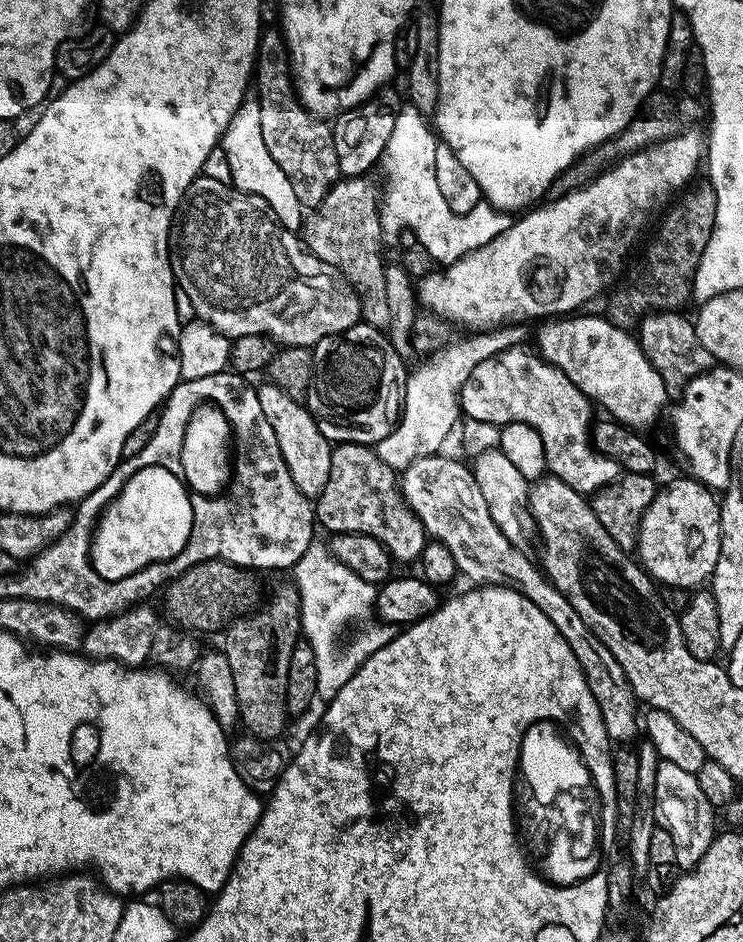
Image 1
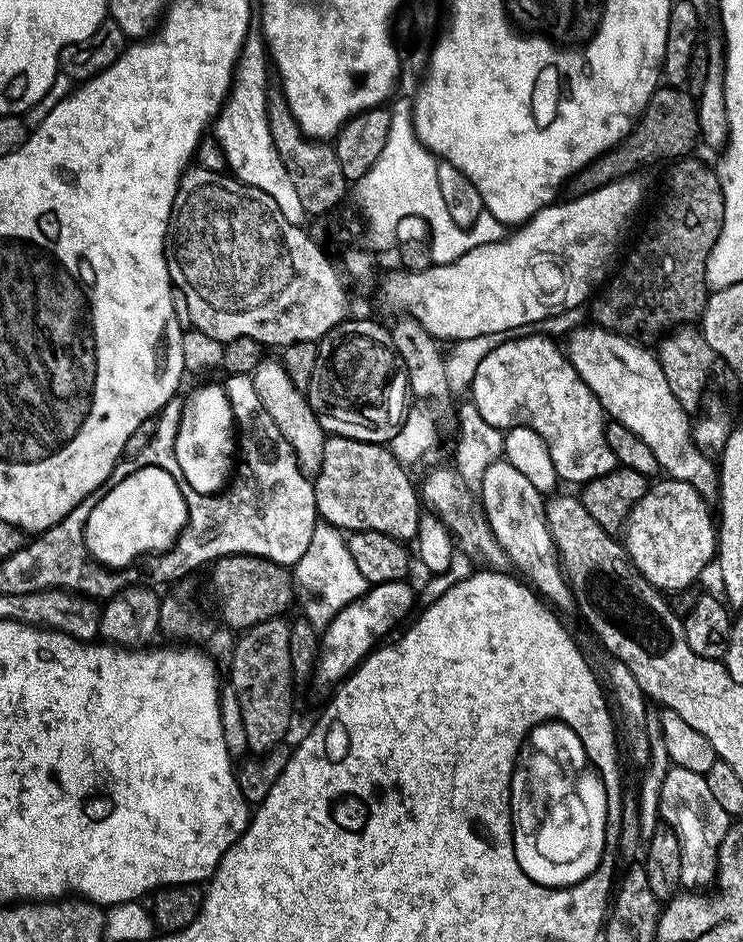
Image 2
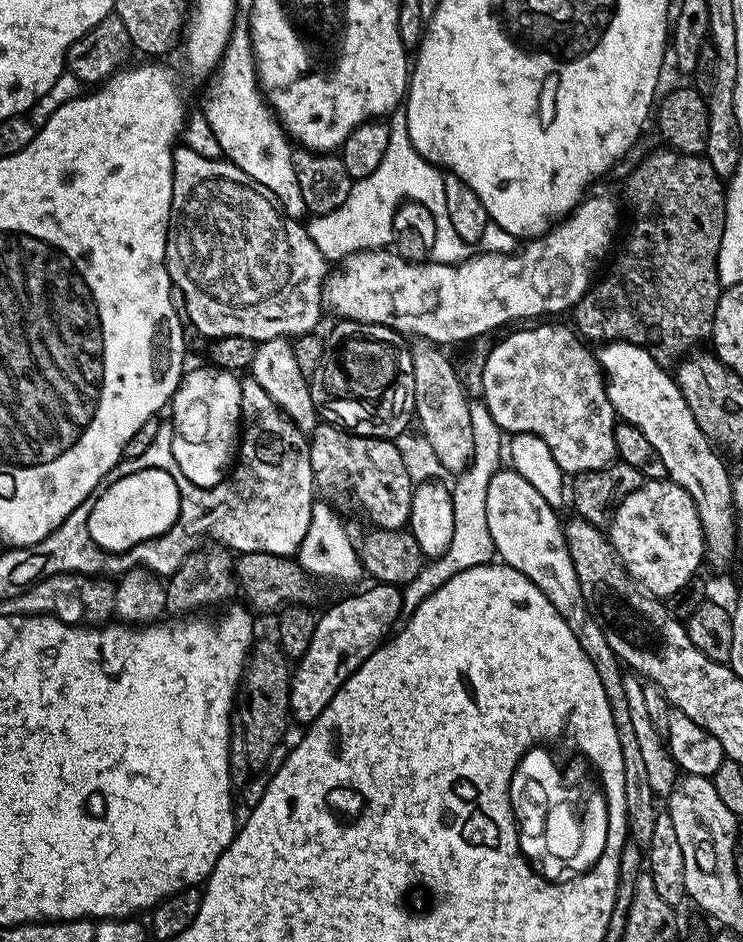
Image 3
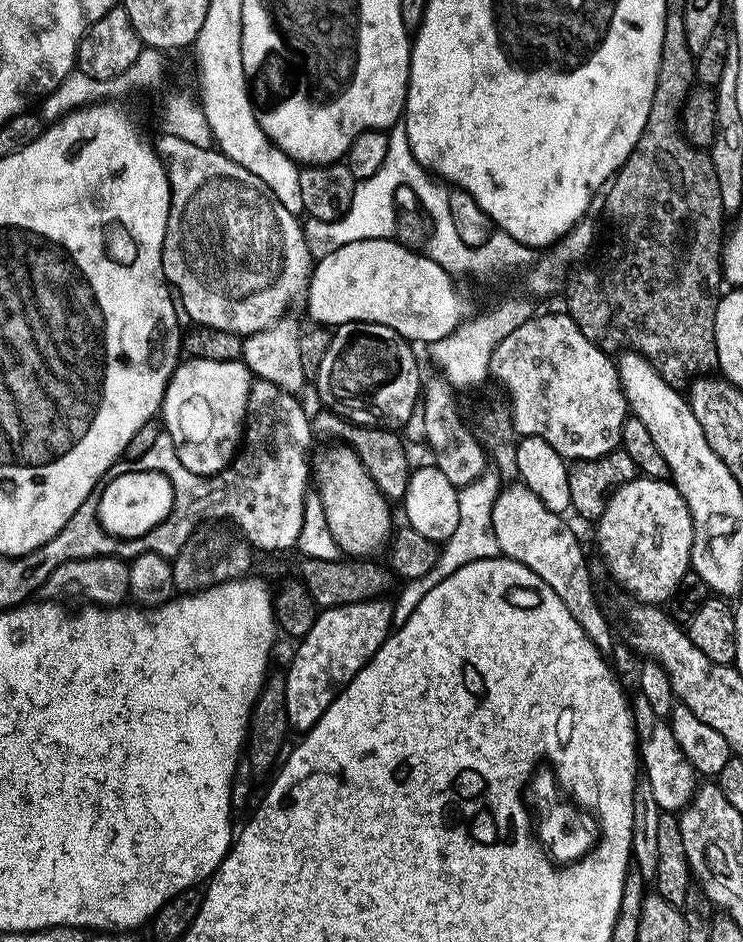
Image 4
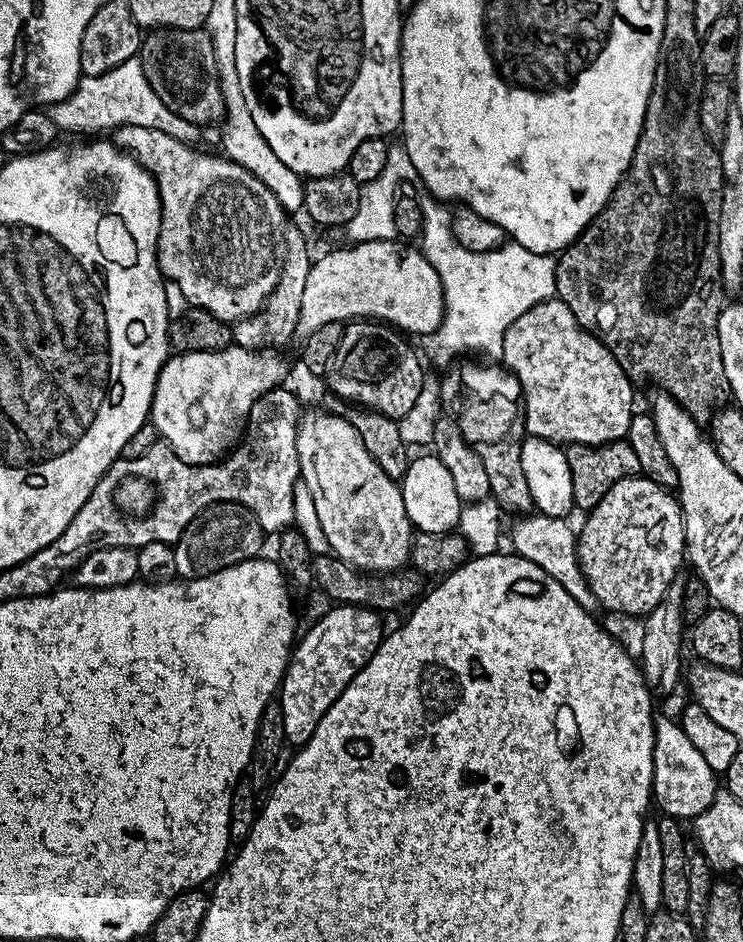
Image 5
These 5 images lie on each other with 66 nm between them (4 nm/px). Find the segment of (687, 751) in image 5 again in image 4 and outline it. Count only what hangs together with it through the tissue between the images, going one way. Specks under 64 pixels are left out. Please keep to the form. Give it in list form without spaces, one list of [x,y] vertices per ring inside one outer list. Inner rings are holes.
[[[637,695],[634,700],[634,715],[638,733],[638,760],[642,765],[642,776],[650,782],[654,799],[661,812],[679,813],[692,802],[698,787],[698,776],[682,754],[678,742],[672,733],[672,725],[667,719],[654,714],[644,696]]]

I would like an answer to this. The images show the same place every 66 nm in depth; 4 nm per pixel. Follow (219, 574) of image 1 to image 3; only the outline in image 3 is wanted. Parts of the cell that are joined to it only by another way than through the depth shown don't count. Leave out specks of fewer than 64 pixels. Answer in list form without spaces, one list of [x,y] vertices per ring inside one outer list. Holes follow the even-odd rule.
[[[242,552],[234,560],[234,580],[244,591],[247,607],[260,612],[279,613],[281,608],[316,606],[320,600],[321,581],[308,575],[299,559],[265,552]]]

